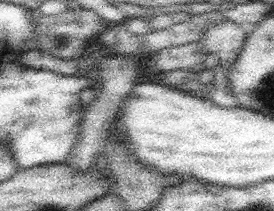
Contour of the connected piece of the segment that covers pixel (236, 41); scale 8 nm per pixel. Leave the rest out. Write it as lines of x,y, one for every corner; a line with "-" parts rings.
224,19
219,23
210,23
202,40
208,53
219,55
221,66
229,71
239,58
247,36
248,33
241,25
230,19

